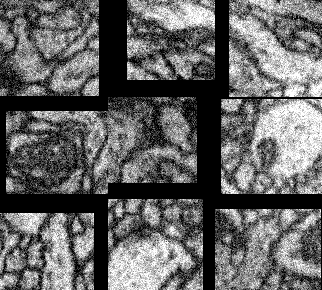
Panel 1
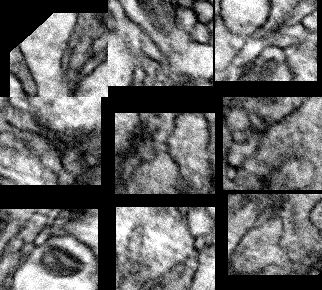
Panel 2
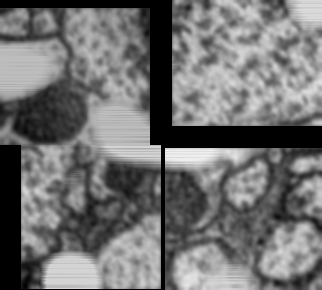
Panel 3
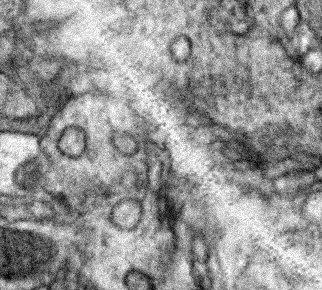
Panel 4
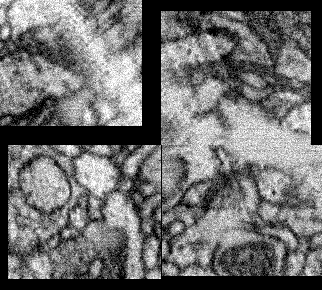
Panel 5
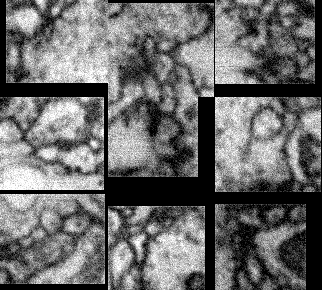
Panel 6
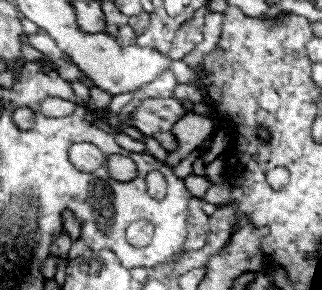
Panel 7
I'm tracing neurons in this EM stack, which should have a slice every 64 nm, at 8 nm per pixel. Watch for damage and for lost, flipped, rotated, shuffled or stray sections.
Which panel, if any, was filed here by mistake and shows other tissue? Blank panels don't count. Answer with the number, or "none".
3

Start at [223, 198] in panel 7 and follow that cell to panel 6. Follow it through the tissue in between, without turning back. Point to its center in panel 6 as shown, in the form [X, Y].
[187, 96]

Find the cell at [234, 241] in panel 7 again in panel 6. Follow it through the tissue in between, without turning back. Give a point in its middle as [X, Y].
[221, 24]

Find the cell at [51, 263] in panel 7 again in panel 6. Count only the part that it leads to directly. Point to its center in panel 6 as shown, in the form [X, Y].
[301, 213]

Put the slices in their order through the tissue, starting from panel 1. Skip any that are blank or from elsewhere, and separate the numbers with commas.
1, 5, 2, 6, 4, 7

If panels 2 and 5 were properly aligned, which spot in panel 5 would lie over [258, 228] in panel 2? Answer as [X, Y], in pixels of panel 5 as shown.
[168, 34]

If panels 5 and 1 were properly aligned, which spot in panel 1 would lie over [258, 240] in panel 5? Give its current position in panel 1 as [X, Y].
[50, 139]

